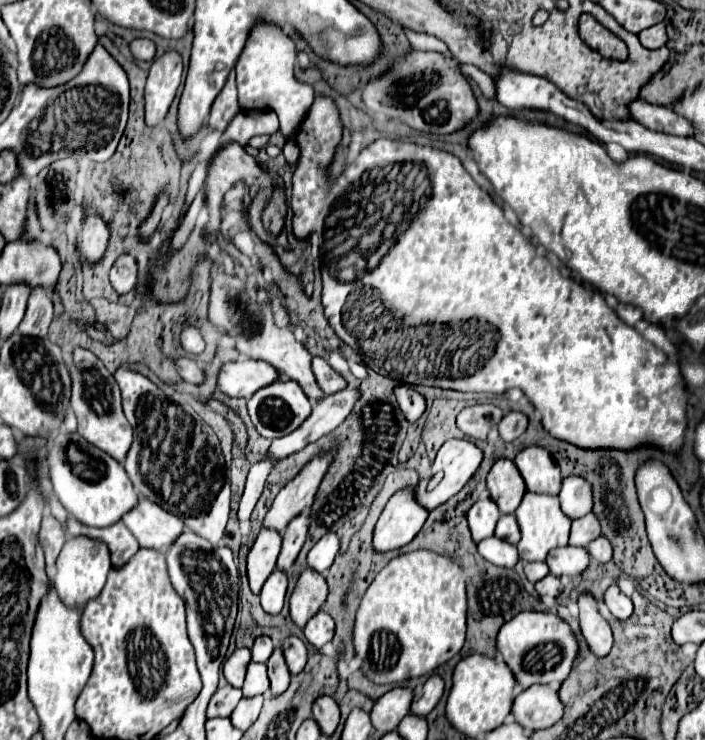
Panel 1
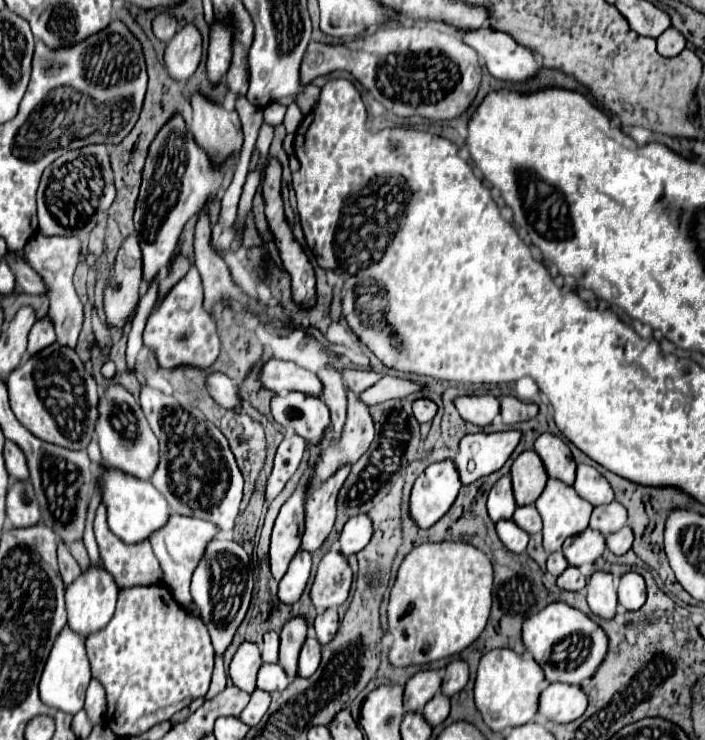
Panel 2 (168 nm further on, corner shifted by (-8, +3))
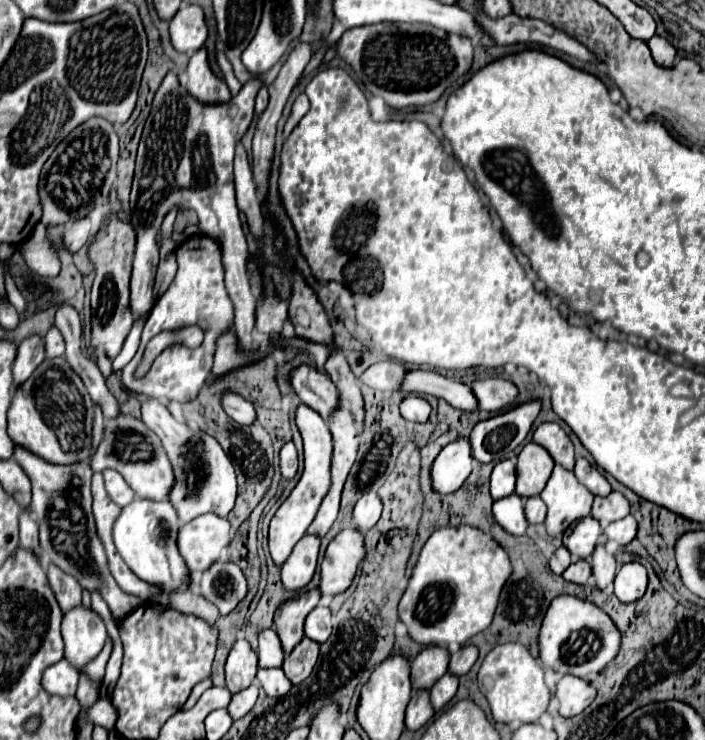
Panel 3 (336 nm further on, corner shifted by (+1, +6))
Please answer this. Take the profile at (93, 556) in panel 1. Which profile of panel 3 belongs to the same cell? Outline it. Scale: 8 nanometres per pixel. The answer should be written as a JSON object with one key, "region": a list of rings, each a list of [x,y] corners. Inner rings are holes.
{"region":[[[80,604],[64,614],[62,638],[66,644],[64,656],[82,670],[82,666],[102,650],[108,634],[100,614]]]}

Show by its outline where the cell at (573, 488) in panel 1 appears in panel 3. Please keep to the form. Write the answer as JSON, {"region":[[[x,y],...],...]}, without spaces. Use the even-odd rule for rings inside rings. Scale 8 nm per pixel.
{"region":[[[578,458],[576,466],[574,466],[574,474],[578,478],[580,484],[584,484],[594,496],[608,496],[612,492],[610,484],[606,482],[606,478],[600,474],[598,468],[594,468],[588,460]]]}

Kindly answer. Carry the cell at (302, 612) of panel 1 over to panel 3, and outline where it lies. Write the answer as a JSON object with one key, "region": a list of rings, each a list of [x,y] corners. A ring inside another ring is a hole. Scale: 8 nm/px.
{"region":[[[344,528],[326,548],[326,554],[324,554],[324,560],[322,560],[322,566],[320,566],[320,584],[318,584],[318,590],[320,594],[340,594],[344,592],[354,574],[356,574],[356,568],[358,568],[358,562],[364,558],[364,534],[354,530],[354,528]]]}

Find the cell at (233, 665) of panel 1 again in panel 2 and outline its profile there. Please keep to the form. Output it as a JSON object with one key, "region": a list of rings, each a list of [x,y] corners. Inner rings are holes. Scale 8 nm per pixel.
{"region":[[[241,643],[241,647],[237,649],[231,667],[229,667],[229,675],[235,687],[239,687],[241,691],[253,693],[255,691],[255,681],[257,681],[257,671],[261,667],[261,653],[259,647],[255,643]]]}

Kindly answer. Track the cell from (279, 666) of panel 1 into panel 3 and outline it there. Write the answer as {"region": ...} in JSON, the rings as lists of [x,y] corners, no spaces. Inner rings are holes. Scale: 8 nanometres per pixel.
{"region":[[[302,592],[290,600],[286,600],[274,614],[274,626],[278,632],[278,638],[282,642],[284,656],[292,652],[292,648],[304,638],[304,620],[312,612],[312,608],[318,604],[320,592]]]}

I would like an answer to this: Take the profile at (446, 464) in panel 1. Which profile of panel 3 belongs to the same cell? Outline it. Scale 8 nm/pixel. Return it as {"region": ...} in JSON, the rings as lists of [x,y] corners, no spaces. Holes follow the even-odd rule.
{"region":[[[532,400],[490,420],[478,422],[468,436],[472,458],[480,464],[488,464],[510,456],[524,442],[538,412],[540,402]]]}

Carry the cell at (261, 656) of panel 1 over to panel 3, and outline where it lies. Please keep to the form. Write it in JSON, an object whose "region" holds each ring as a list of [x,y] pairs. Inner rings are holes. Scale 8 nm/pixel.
{"region":[[[272,628],[262,630],[258,636],[258,666],[260,668],[280,668],[284,662],[284,652],[280,648],[280,640]]]}

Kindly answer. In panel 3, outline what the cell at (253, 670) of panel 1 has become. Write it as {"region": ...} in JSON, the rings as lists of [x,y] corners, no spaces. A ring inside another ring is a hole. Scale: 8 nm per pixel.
{"region":[[[258,668],[256,682],[266,690],[268,696],[284,696],[290,690],[290,680],[284,676],[282,668]]]}

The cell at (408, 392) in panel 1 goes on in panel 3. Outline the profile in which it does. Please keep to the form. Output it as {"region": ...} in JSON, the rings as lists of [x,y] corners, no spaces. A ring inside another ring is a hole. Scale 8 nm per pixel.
{"region":[[[406,396],[400,404],[400,412],[406,420],[426,422],[430,416],[430,404],[420,396]]]}

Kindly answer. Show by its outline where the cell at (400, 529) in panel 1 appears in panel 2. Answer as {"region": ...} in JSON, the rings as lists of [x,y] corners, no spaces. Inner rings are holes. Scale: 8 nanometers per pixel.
{"region":[[[453,459],[429,465],[417,477],[411,491],[411,517],[415,523],[423,529],[433,527],[451,509],[461,487],[463,483]]]}

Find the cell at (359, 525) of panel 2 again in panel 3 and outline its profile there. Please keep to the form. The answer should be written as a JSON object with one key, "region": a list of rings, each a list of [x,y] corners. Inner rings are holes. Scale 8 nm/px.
{"region":[[[370,492],[370,494],[364,494],[356,506],[354,506],[354,512],[352,512],[352,526],[360,532],[368,532],[380,518],[380,512],[382,512],[382,504],[380,504],[380,498],[378,494]]]}

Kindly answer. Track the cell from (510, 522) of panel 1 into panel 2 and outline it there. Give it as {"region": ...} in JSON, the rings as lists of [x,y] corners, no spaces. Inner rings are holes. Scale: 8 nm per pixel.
{"region":[[[535,505],[517,507],[513,519],[515,519],[515,523],[517,523],[521,529],[525,529],[529,535],[541,531],[541,515],[539,515],[539,511],[537,511]]]}

